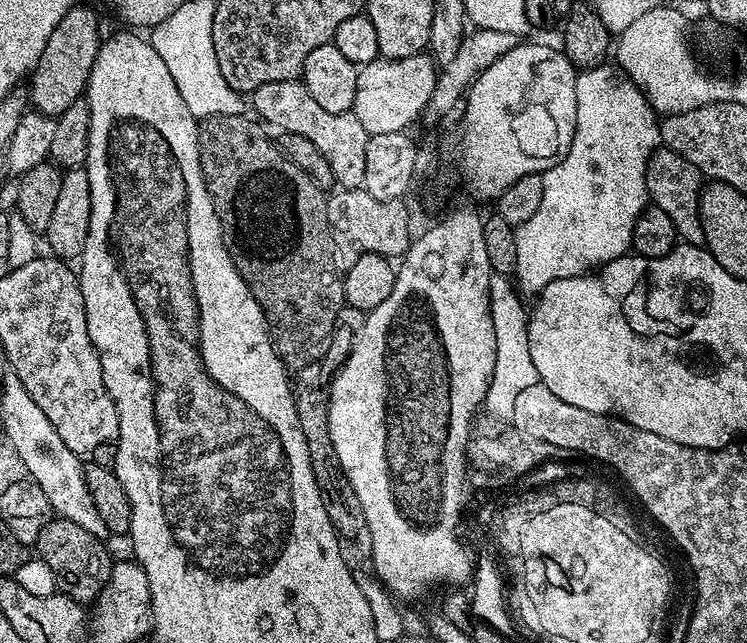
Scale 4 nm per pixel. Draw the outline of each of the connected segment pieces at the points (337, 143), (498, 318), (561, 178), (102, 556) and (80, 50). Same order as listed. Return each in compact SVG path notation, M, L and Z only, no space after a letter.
M299 79L266 82L266 86L258 86L258 90L251 93L250 104L251 107L252 104L256 107L255 115L261 121L269 125L272 123L281 133L302 135L314 142L322 152L322 157L330 164L335 183L341 189L359 188L363 185L369 134L352 112L330 114L330 110L318 106L317 100L310 95L310 90L306 90L306 86Z
M493 275L490 278L488 301L490 314L494 322L494 338L496 339L496 361L492 371L492 379L488 381L486 408L491 415L507 417L514 410L514 398L526 390L526 386L538 383L540 375L534 366L534 358L530 358L530 342L528 341L529 309L524 308L521 293L517 285L509 277Z
M605 62L596 68L583 69L576 78L578 118L570 150L552 168L542 173L542 206L530 222L516 228L518 262L514 273L521 293L539 294L550 282L583 276L619 256L629 255L634 222L649 203L646 190L648 158L661 143L660 120L652 104L632 79L615 63Z
M53 518L48 521L40 537L36 539L34 548L40 559L50 566L63 591L73 596L80 604L88 606L106 586L104 579L110 559L108 560L104 543L101 537L90 534L90 530L82 530L82 526L77 526L74 522Z
M77 6L54 26L54 34L50 34L50 42L46 42L46 50L42 50L42 58L38 58L35 68L30 73L30 104L42 115L58 117L78 99L85 95L88 87L88 75L94 66L94 58L102 43L100 36L100 20L92 8Z

